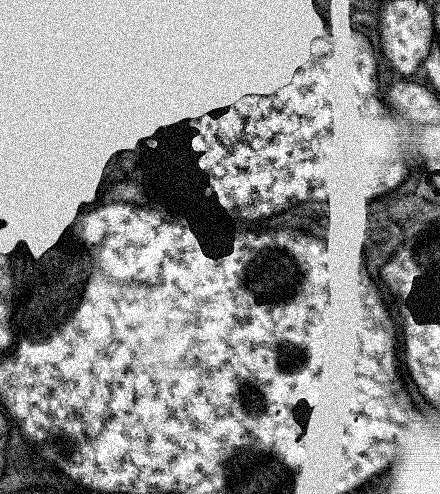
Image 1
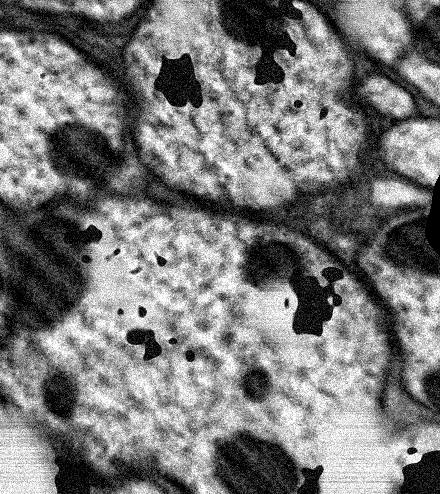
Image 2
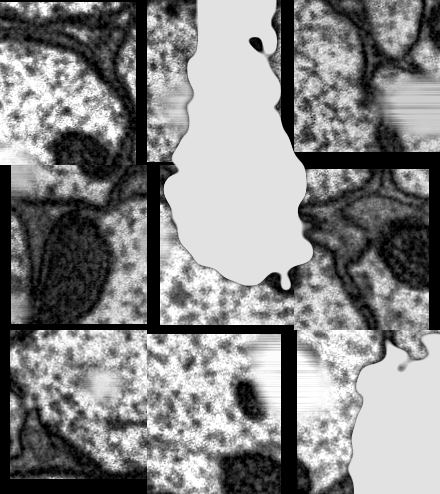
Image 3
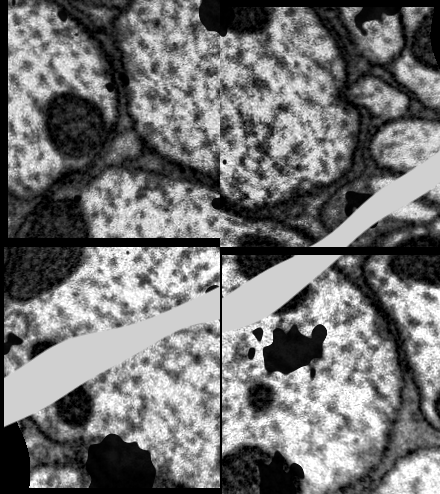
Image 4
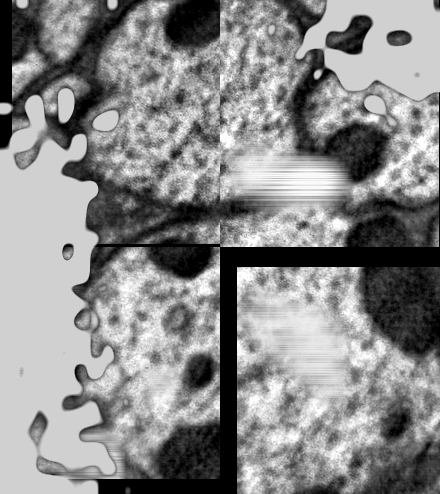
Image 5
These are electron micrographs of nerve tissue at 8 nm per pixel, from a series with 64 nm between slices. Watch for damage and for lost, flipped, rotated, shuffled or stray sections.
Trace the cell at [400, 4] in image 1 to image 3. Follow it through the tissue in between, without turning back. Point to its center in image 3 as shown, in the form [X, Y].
[395, 8]

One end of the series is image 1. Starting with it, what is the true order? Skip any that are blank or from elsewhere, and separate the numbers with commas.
1, 3, 5, 2, 4

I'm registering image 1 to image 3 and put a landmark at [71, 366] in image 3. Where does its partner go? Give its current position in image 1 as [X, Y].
[52, 380]

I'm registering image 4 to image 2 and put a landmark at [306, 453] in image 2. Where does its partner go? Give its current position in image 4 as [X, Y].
[314, 470]

